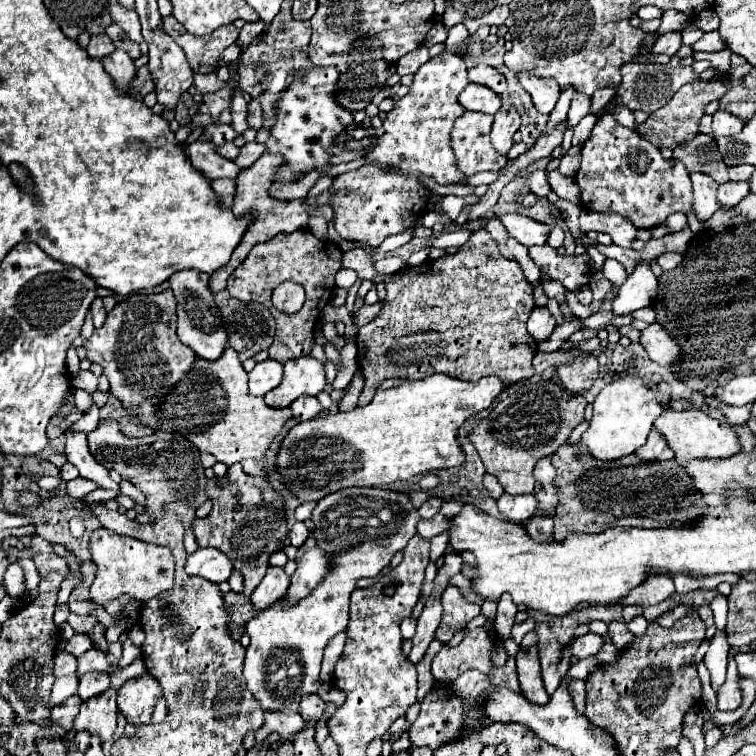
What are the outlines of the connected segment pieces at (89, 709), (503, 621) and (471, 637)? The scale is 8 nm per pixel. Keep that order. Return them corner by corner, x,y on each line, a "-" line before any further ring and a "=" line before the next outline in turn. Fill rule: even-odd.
108,687
104,693
100,693
100,697
92,697
82,703
74,719
74,729
76,731
86,729
104,741
114,733
116,719
118,719
116,689
=
502,595
498,601
498,613
496,613
496,621
494,621
494,631
498,637
508,639
510,637
510,629
514,625
514,617
518,607
510,601
510,595
=
484,629
470,631
464,641
455,647
444,645
440,653
432,659
432,675
436,679
454,681
468,669
478,669
482,673
490,673
494,669
492,651
496,647
498,637

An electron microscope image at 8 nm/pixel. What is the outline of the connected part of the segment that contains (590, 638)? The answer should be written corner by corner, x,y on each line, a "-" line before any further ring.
588,633
584,637
576,637
572,643
570,643
570,649
572,649
572,655
578,657
578,659
584,659
584,657
594,657
604,645
604,639
596,633

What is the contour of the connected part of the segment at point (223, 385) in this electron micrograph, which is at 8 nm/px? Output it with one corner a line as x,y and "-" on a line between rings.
230,347
224,351
224,355
218,361
196,359
196,369
192,369
192,373
190,373
190,391
186,395
178,393
178,389
172,391
172,395
168,395
164,399
164,409
160,409
160,421
162,421
164,431
184,433
184,437
188,437
194,445
198,445
200,451
214,455
224,465
240,463
244,467
244,473
256,475
256,477
268,475
264,455
266,455
272,439
282,431
284,423
290,417
292,417
292,411
288,407
272,409
264,403
262,397
252,397
248,393
248,373
244,371
244,367
240,363
238,353
232,351

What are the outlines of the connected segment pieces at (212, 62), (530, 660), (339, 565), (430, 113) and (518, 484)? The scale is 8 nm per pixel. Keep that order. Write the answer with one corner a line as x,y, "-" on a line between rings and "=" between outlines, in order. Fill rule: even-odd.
178,23
170,35
184,49
186,59
190,61
190,65
196,73
210,73
216,69
216,61
222,55
222,51
238,39
238,29
232,23
228,23
220,29
216,29
208,37
192,37
=
530,631
522,643
520,651
516,655
516,665
518,665
518,679
522,687
522,695
538,705
544,705
550,697
542,685
540,677
540,659
538,659
538,645
536,645
536,633
=
342,489
340,493
330,493
328,497
320,499
314,513
314,537
324,551
334,553
334,567
332,573
296,607
284,609
282,601
268,607
266,611
260,611
256,619
248,621
246,633
250,635
252,643
246,649
246,661
244,661
244,677
248,683
248,689
258,699
260,707
264,711
298,711
300,699
308,693
316,693
320,687
320,663
326,643
342,633
348,625
348,607
350,607
350,593
356,589
356,581
360,577
376,577
394,557
394,553
402,551
406,543
416,535
416,525
420,521
418,509
412,505
410,497
396,491
386,489
=
442,53
430,59
414,73
410,91
396,101
394,109
386,115
386,133
366,155
366,165
338,175
332,185
336,189
330,201
336,217
334,229
342,239
364,241
378,247
388,235
414,227
426,211
426,201
430,197
430,191
418,181
420,173
434,177
440,185
456,183
464,177
456,169
450,131
460,113
466,111
458,103
458,95
466,85
466,63
462,57
452,53
-
380,165
396,165
400,167
400,173
384,171
=
538,381
530,385
526,393
512,393
500,401
472,433
474,443
486,473
498,477
504,491
510,495
538,493
540,483
534,479
534,465
542,457
550,457
560,445
564,445
572,429
584,421
584,409
588,401
582,395
564,399
562,387
556,381

